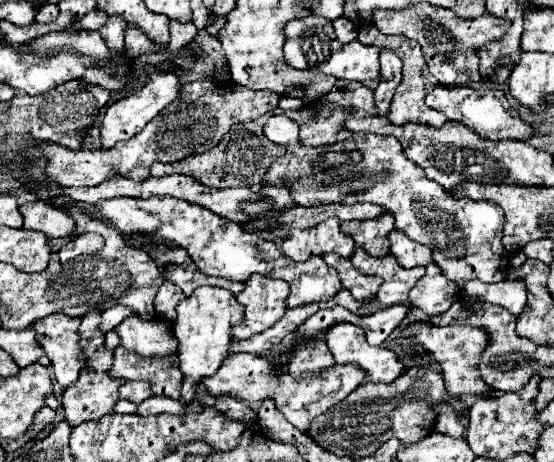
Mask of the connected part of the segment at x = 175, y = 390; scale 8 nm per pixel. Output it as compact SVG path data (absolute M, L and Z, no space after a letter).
M114 349L114 363L108 371L112 377L122 377L128 381L148 381L154 395L170 397L180 401L182 373L178 367L168 365L166 361L144 361L124 349Z

